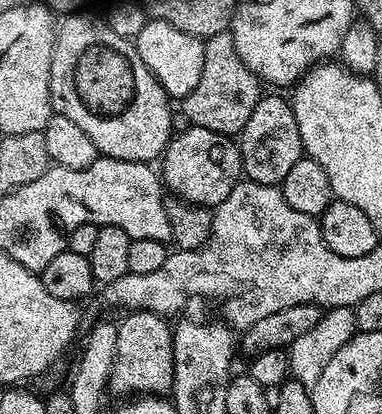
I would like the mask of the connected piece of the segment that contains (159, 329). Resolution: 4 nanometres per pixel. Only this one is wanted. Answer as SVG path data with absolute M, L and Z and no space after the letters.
M131 310L124 316L127 317L117 324L117 352L115 365L112 366L110 391L115 391L119 398L132 394L170 393L173 386L172 325L164 317L142 310Z

